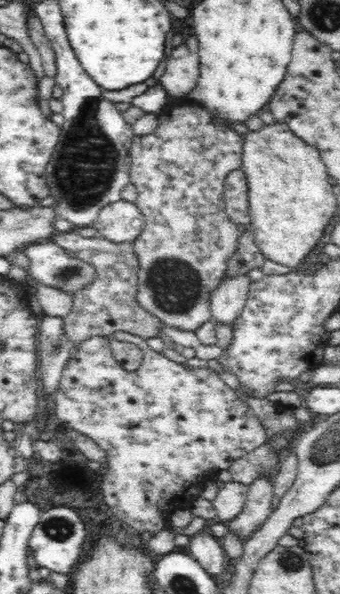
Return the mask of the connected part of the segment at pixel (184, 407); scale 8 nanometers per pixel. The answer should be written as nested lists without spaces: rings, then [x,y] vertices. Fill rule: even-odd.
[[[116,332],[111,337],[106,336],[91,336],[90,339],[82,341],[75,349],[72,350],[70,359],[64,367],[60,383],[56,393],[53,393],[54,398],[54,413],[56,417],[60,419],[62,423],[65,423],[70,429],[75,429],[80,434],[84,433],[93,439],[99,447],[106,453],[105,461],[108,461],[108,475],[104,477],[104,483],[102,483],[101,492],[104,495],[104,501],[106,505],[112,509],[112,513],[122,519],[124,523],[128,523],[132,529],[136,529],[136,533],[150,532],[157,533],[166,528],[166,515],[174,509],[190,509],[192,503],[202,493],[202,483],[194,483],[194,477],[198,477],[200,473],[202,475],[212,475],[216,471],[222,471],[222,469],[229,469],[232,462],[236,462],[237,459],[241,459],[243,455],[249,454],[253,449],[264,445],[267,441],[266,432],[264,426],[260,422],[260,418],[254,415],[252,408],[247,404],[244,398],[240,395],[236,395],[236,390],[230,388],[226,383],[218,377],[216,369],[210,371],[206,368],[194,367],[194,369],[188,369],[188,366],[182,367],[178,363],[166,358],[162,353],[152,350],[144,338],[137,337],[136,335],[126,332]],[[110,338],[114,338],[118,341],[126,341],[137,345],[143,351],[143,361],[134,371],[126,371],[119,363],[114,359]]]

